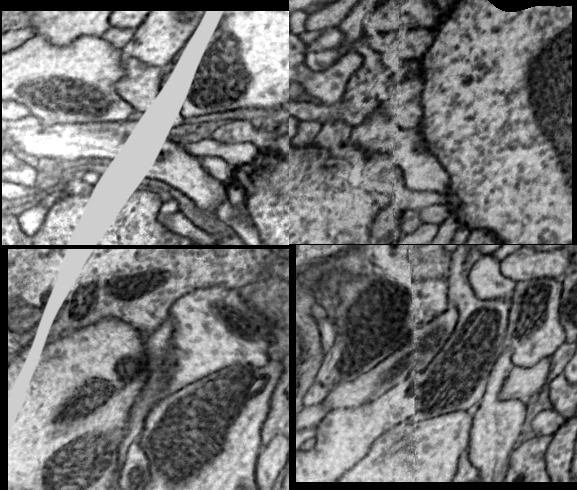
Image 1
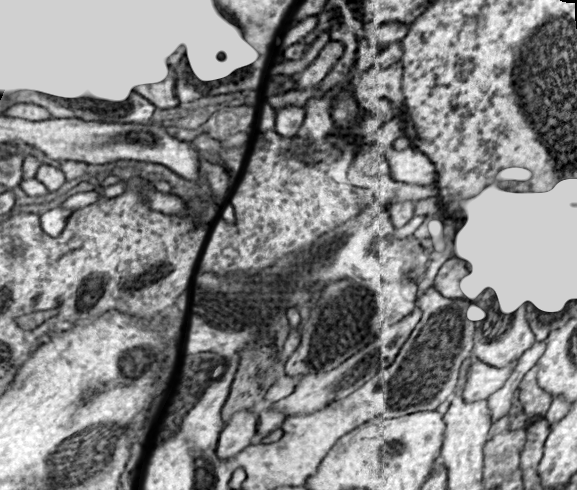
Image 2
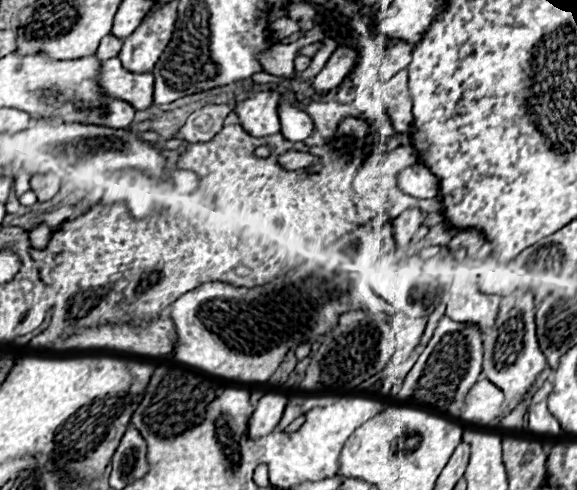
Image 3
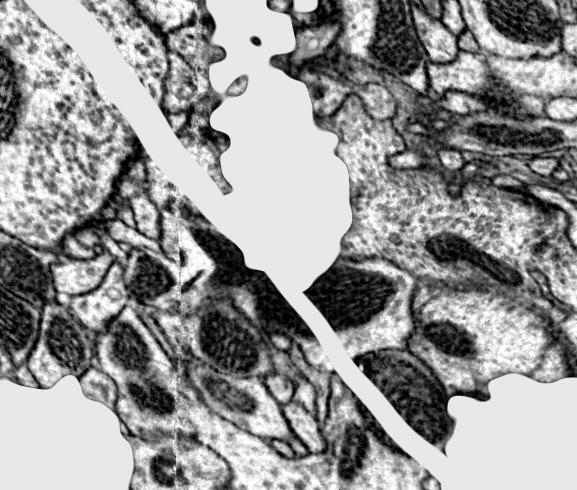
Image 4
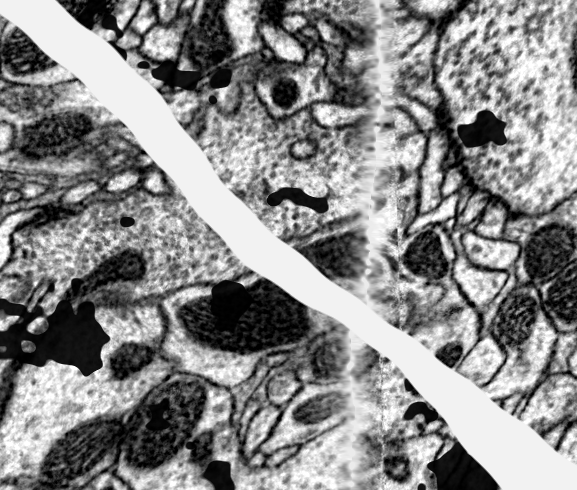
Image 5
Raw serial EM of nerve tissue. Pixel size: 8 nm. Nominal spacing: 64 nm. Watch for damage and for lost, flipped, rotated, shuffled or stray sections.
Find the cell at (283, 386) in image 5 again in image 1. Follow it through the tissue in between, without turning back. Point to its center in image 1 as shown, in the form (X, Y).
(317, 395)

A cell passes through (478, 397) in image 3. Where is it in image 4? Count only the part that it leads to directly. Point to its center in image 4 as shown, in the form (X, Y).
(92, 387)

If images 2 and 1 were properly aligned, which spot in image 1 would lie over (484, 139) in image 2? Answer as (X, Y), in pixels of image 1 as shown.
(501, 148)

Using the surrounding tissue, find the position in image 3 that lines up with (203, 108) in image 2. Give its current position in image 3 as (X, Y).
(182, 112)

